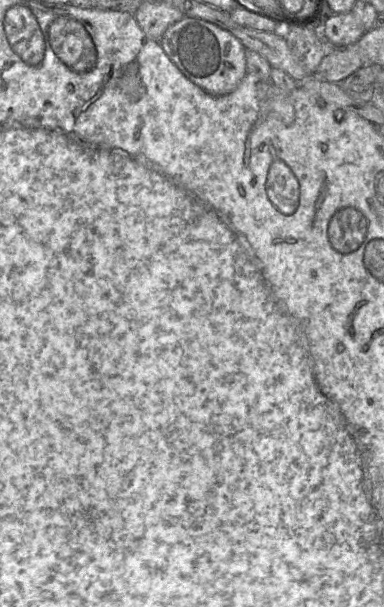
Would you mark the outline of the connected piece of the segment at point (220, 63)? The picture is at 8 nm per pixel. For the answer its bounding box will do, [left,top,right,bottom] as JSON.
[159,16,247,96]

